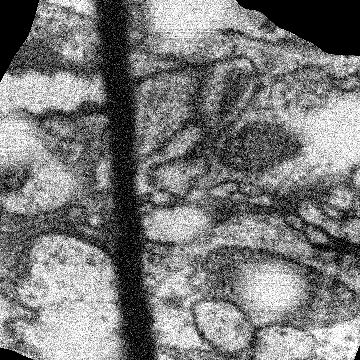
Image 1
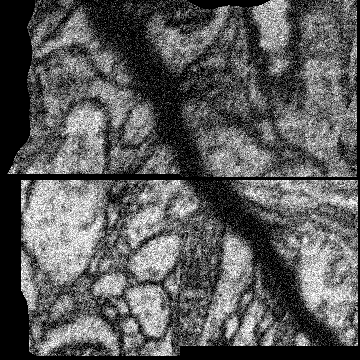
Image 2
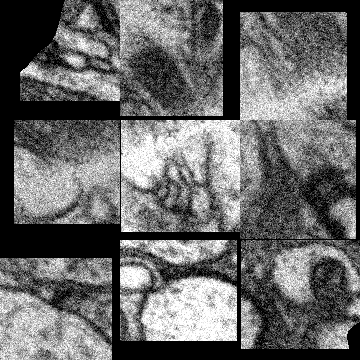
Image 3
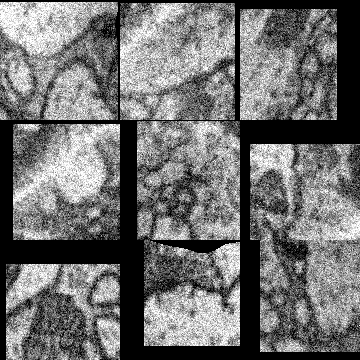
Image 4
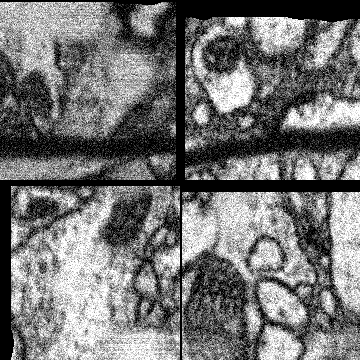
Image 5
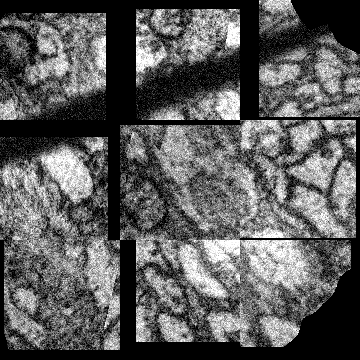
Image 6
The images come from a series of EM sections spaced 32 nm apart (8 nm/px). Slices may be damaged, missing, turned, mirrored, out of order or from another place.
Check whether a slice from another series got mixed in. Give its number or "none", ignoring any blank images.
6

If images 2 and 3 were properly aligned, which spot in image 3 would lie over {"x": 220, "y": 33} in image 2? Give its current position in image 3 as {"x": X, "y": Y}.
{"x": 322, "y": 244}

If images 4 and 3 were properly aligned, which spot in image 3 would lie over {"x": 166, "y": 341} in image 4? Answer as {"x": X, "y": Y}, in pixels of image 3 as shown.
{"x": 206, "y": 308}

